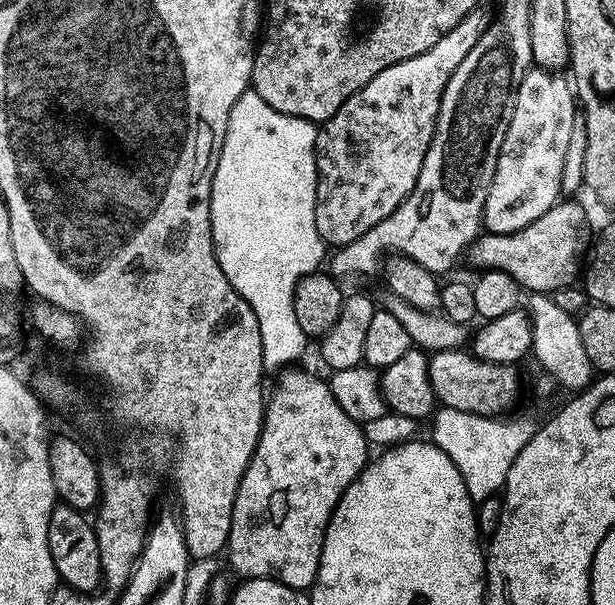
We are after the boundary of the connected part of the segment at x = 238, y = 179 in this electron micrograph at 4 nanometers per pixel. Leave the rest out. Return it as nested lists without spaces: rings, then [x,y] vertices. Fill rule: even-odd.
[[[249,90],[242,94],[242,98],[238,98],[238,102],[234,102],[234,110],[230,110],[228,115],[228,129],[226,130],[226,138],[224,145],[220,151],[218,158],[218,166],[214,174],[214,182],[212,183],[212,197],[210,198],[210,222],[212,223],[212,245],[216,251],[218,258],[218,266],[222,266],[222,274],[226,274],[226,278],[230,282],[230,286],[234,286],[234,290],[238,290],[240,297],[250,306],[250,310],[254,312],[258,320],[258,334],[262,334],[262,354],[264,355],[265,369],[284,370],[289,366],[297,363],[296,359],[304,352],[304,343],[306,337],[302,326],[298,326],[298,317],[294,315],[294,294],[298,282],[303,276],[308,276],[311,272],[317,271],[321,267],[320,264],[325,263],[326,245],[324,239],[318,234],[318,226],[314,218],[314,210],[316,209],[316,133],[317,125],[311,120],[303,120],[297,116],[290,114],[282,114],[278,110],[274,110],[274,106],[266,106],[266,102],[262,102],[262,98],[254,90]]]

